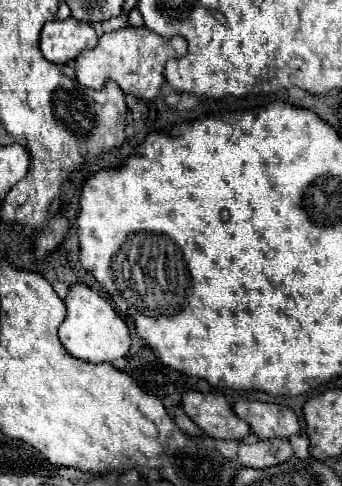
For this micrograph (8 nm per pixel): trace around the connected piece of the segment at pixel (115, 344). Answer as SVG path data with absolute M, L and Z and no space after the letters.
M74 284L64 304L68 314L60 326L60 340L74 358L80 358L86 362L112 362L128 354L130 330L126 322L116 314L112 304L104 296L100 296L94 288L86 284Z

